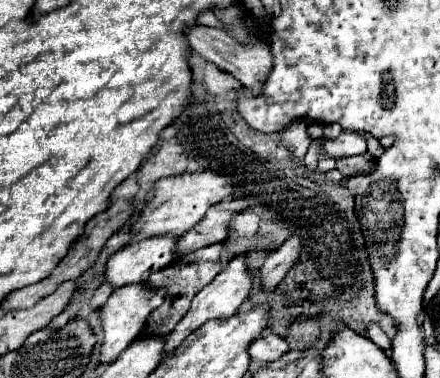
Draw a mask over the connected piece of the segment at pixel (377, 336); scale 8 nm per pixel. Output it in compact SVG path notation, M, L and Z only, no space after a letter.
M373 323L373 325L369 325L367 327L367 337L377 345L377 347L381 347L387 355L389 355L389 337L383 333L383 329L377 325L377 323Z

